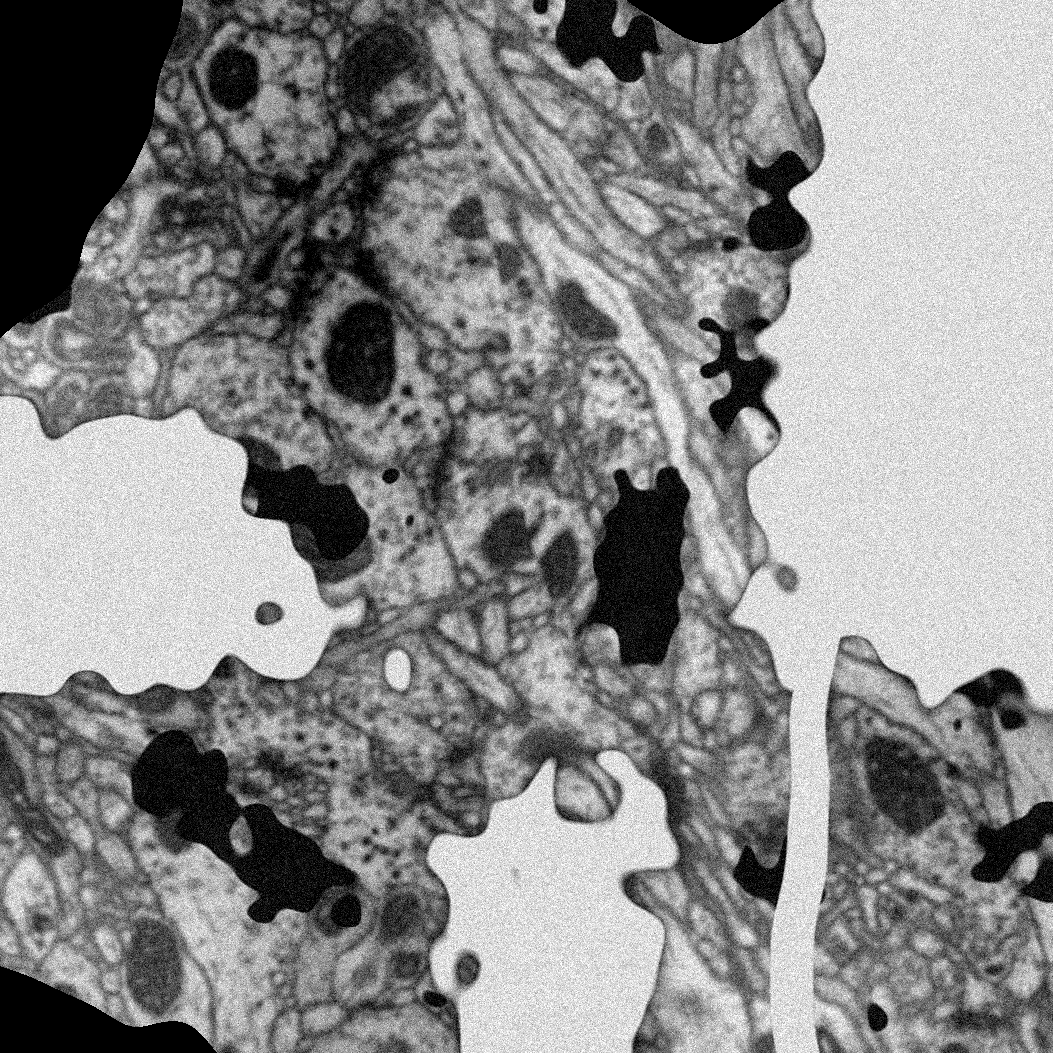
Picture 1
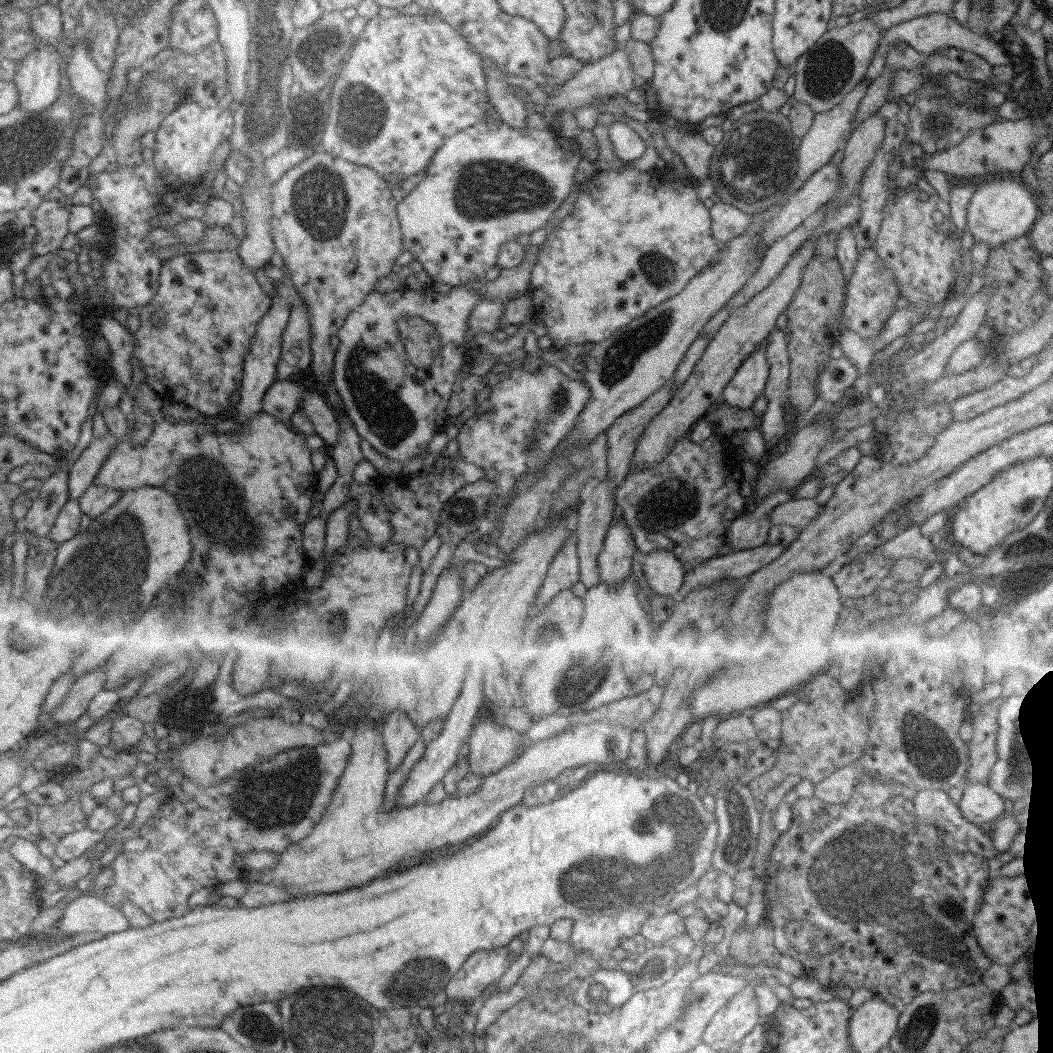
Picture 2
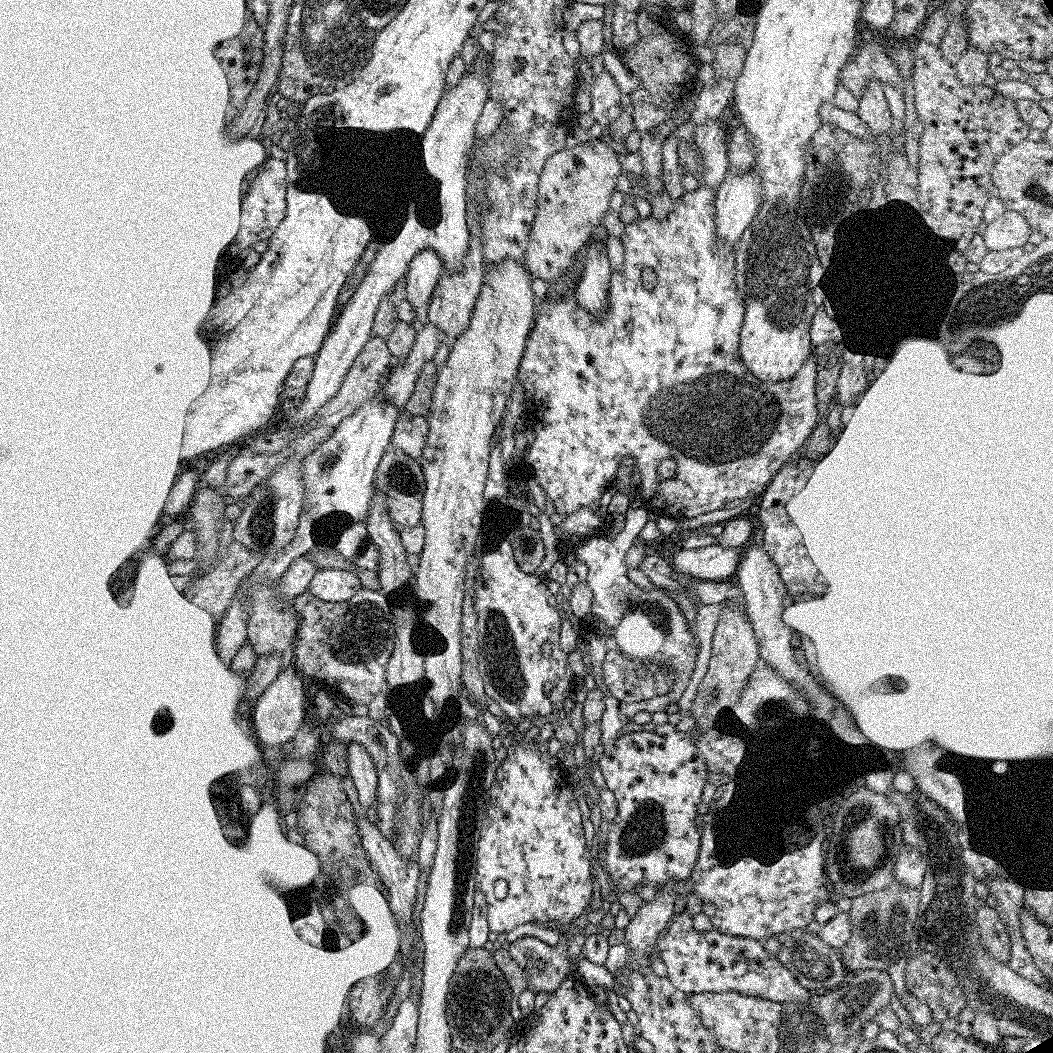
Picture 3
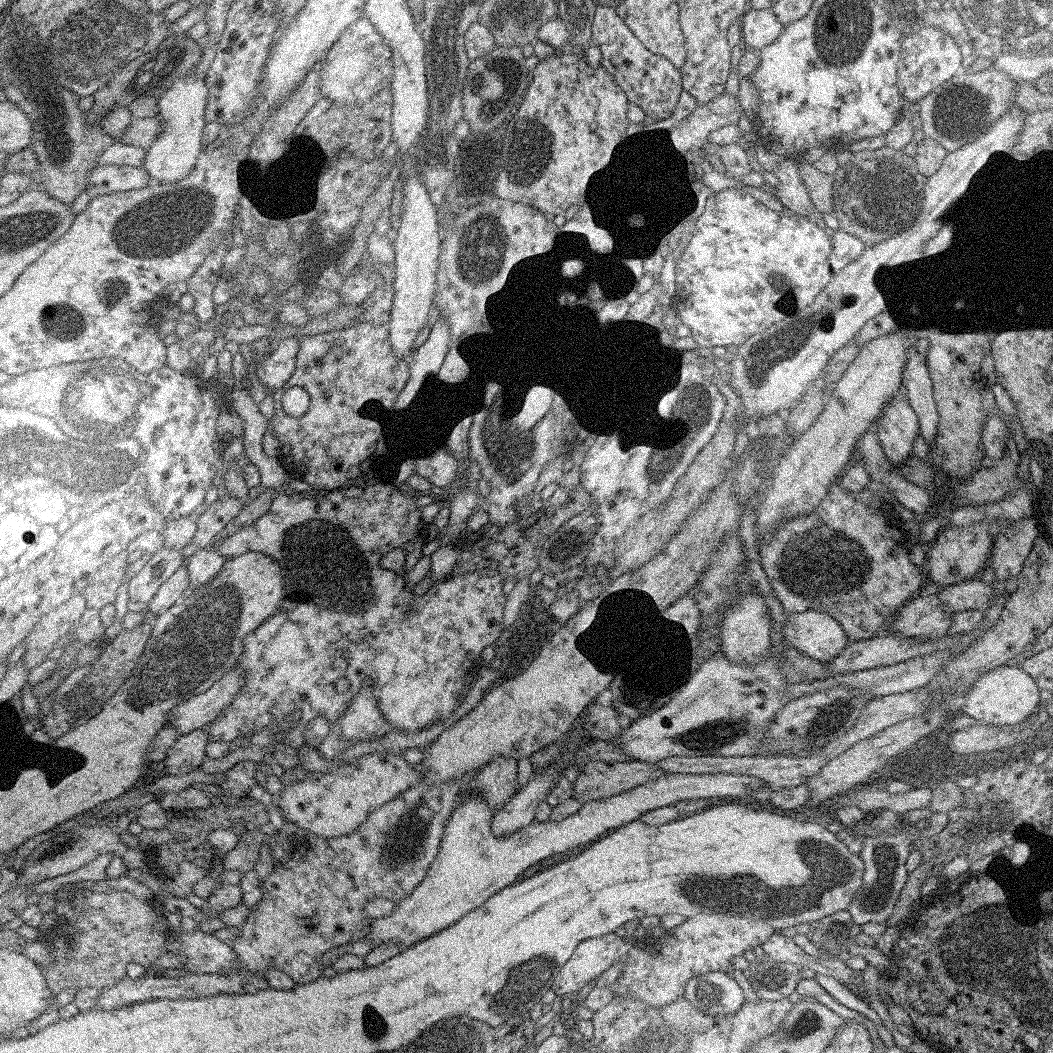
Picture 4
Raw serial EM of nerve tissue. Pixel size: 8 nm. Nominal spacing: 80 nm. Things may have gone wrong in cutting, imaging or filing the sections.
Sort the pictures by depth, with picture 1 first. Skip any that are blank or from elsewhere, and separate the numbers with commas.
1, 2, 4, 3

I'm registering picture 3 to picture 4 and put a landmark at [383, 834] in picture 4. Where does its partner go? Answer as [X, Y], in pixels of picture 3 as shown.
[515, 194]

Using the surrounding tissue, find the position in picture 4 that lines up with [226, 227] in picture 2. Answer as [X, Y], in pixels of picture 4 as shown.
[378, 298]

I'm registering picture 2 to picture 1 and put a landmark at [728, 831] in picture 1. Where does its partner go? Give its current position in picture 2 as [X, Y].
[195, 675]

